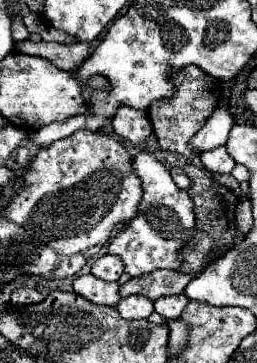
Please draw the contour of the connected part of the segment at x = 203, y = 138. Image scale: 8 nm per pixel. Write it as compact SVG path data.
M220 101L220 105L214 109L214 113L206 121L206 125L192 139L192 147L200 149L200 151L208 151L212 147L224 145L232 125L234 125L234 117L232 117L228 105L224 101Z

